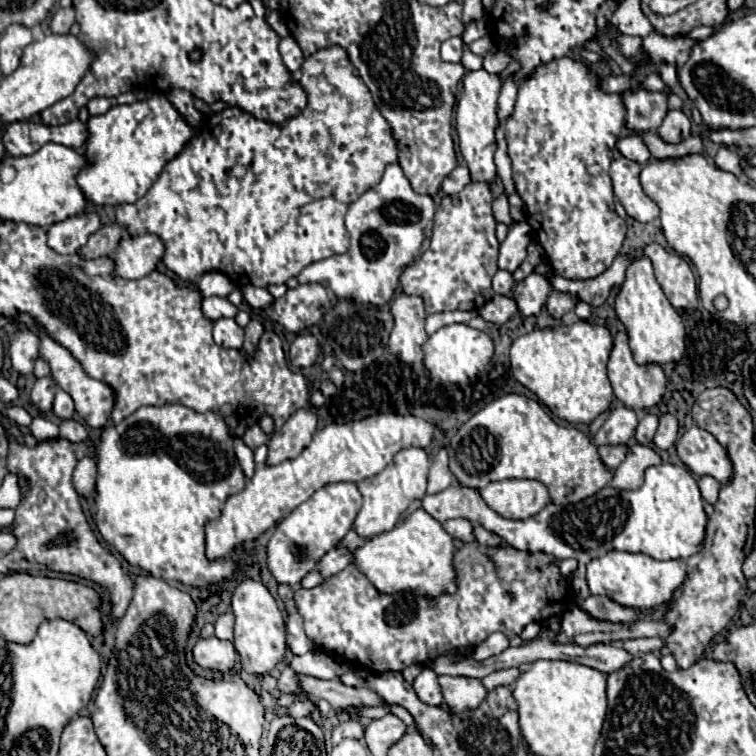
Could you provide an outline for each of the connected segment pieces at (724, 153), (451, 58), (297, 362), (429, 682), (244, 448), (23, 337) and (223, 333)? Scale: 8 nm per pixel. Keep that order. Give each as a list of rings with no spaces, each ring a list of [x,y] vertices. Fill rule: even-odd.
[[[721,146],[721,148],[719,148],[719,152],[717,152],[717,156],[715,156],[715,164],[717,164],[719,168],[735,174],[735,176],[741,176],[741,174],[743,174],[743,170],[741,170],[741,168],[743,168],[743,158],[741,158],[741,154],[739,154],[737,150],[727,148],[727,146]]]
[[[449,38],[441,44],[441,58],[445,62],[461,62],[461,48],[463,40],[461,38]]]
[[[301,334],[293,340],[291,348],[289,348],[289,358],[291,364],[297,368],[309,368],[315,364],[319,356],[319,344],[315,340],[315,336],[311,334]]]
[[[425,666],[421,670],[421,674],[415,678],[413,688],[415,688],[415,692],[417,692],[421,702],[425,702],[429,706],[441,706],[443,704],[443,694],[441,694],[437,674],[435,674],[433,668]]]
[[[235,438],[235,454],[237,454],[237,458],[239,458],[239,464],[241,464],[241,468],[243,468],[245,476],[247,476],[247,478],[251,478],[251,476],[253,476],[253,472],[255,472],[253,450],[251,450],[251,448],[241,440],[241,438]]]
[[[19,328],[9,340],[7,354],[17,372],[31,374],[33,364],[39,358],[39,338],[29,328]]]
[[[221,318],[213,326],[213,340],[217,346],[239,350],[243,346],[243,328],[233,318]]]

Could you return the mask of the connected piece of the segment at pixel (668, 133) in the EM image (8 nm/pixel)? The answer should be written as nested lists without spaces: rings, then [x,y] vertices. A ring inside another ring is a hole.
[[[669,110],[665,120],[663,120],[663,124],[657,128],[657,134],[665,142],[677,144],[677,142],[681,142],[681,140],[691,136],[691,120],[681,110]]]

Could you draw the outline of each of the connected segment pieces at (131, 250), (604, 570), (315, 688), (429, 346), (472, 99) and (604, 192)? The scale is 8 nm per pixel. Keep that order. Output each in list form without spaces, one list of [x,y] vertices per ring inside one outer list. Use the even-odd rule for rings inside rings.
[[[143,234],[121,240],[115,252],[115,274],[121,278],[143,278],[157,268],[165,252],[165,244],[155,234]]]
[[[611,550],[587,564],[587,584],[591,594],[611,596],[611,600],[639,610],[651,610],[667,604],[673,592],[685,582],[685,562],[681,560],[655,560],[641,552]]]
[[[299,676],[299,684],[305,694],[311,698],[325,698],[333,710],[343,710],[347,706],[381,706],[385,704],[373,690],[367,686],[345,686],[339,678],[319,680],[313,676]]]
[[[451,324],[431,334],[423,344],[423,352],[425,352],[423,360],[425,368],[433,378],[451,384],[465,384],[467,380],[473,380],[493,358],[493,342],[481,330],[475,330],[467,324]]]
[[[485,68],[481,70],[467,70],[463,76],[463,94],[457,104],[457,134],[459,134],[459,146],[461,154],[471,170],[471,180],[487,180],[489,184],[495,178],[495,162],[493,154],[497,150],[495,144],[495,128],[499,124],[497,118],[497,98],[501,90],[501,78],[499,74],[489,74]]]
[[[563,56],[559,60],[551,60],[547,64],[537,66],[527,78],[521,80],[519,84],[519,94],[517,94],[517,102],[515,102],[515,110],[513,114],[507,118],[505,122],[505,138],[507,138],[507,154],[511,158],[513,164],[513,178],[517,184],[517,194],[521,196],[521,200],[527,206],[527,222],[533,228],[533,238],[545,248],[545,256],[547,262],[553,266],[553,272],[569,278],[569,280],[589,280],[599,276],[601,272],[605,272],[611,262],[615,260],[625,232],[627,232],[627,224],[623,218],[617,216],[615,212],[615,196],[613,196],[613,188],[611,188],[611,178],[609,178],[609,164],[613,160],[613,146],[615,140],[619,138],[619,132],[625,124],[625,106],[623,106],[623,98],[621,94],[607,94],[599,88],[599,72],[595,72],[591,66],[571,58],[571,56]]]

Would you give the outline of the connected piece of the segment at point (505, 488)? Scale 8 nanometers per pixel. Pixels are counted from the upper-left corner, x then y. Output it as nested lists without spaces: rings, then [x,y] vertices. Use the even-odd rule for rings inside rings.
[[[537,480],[491,482],[479,492],[489,508],[511,520],[527,520],[551,502],[547,488]]]

